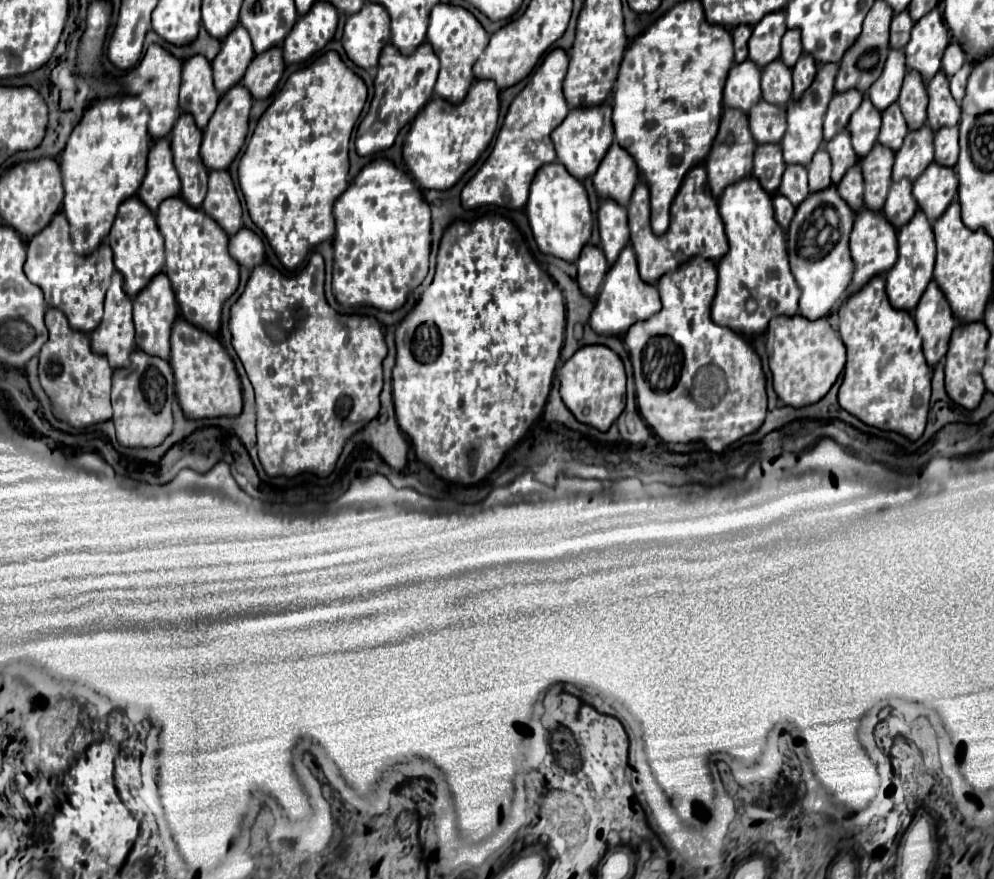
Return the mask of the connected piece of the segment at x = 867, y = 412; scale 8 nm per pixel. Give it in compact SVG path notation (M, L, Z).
M874 276L860 292L844 300L838 316L848 356L838 392L840 406L868 426L898 432L912 442L918 440L928 420L932 372L924 360L914 320L908 312L890 306L884 276Z

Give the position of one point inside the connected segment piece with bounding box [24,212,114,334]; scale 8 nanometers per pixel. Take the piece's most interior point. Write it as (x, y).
(76, 285)

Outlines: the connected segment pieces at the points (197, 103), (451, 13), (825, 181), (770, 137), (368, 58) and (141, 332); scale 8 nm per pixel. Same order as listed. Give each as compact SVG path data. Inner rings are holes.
M192 56L182 66L180 108L192 114L200 130L206 128L210 116L216 110L220 94L212 84L212 66L204 56Z
M436 4L432 14L430 14L430 24L428 24L428 32L426 32L426 40L432 44L436 56L440 58L440 74L436 80L436 94L444 100L448 100L450 104L458 104L464 100L474 74L472 74L472 66L478 60L478 56L484 52L486 44L488 44L488 32L482 28L482 24L464 8L460 6L452 6L452 4Z
M820 148L812 162L808 164L808 180L810 180L810 192L818 192L818 190L826 190L828 186L832 186L830 182L830 156L824 148Z
M760 100L750 112L750 132L758 144L778 144L786 132L786 106Z
M366 2L360 12L350 16L344 26L342 46L346 56L368 70L378 64L380 50L390 42L390 16L386 8Z
M158 274L152 278L152 282L134 298L134 326L136 326L136 346L150 354L158 356L162 360L170 358L170 330L174 320L178 318L176 310L176 296L172 292L170 280L166 274Z

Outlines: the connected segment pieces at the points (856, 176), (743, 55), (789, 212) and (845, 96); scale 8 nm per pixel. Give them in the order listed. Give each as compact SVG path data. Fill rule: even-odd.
M852 166L842 182L836 186L840 198L854 210L854 212L860 212L864 208L864 200L862 200L862 194L864 194L864 178L862 178L862 172L860 172L860 166Z
M738 26L732 30L734 36L734 50L736 50L736 64L740 64L742 60L748 58L748 38L752 34L750 26Z
M774 194L774 196L772 196L772 204L774 204L774 216L776 216L778 224L780 224L784 230L788 230L790 220L792 220L796 208L794 208L792 202L786 200L786 196L782 196L782 194Z
M854 90L836 94L830 100L828 112L824 116L824 140L830 140L830 136L836 136L842 128L848 126L850 116L860 106L860 102L862 102L862 94Z

